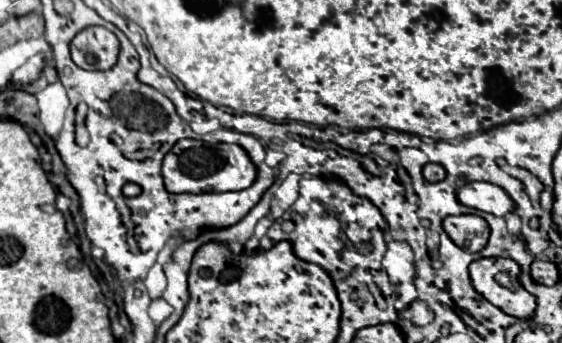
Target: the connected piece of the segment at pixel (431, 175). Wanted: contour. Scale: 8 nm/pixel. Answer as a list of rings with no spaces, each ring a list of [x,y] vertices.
[[[426,164],[424,166],[424,178],[428,182],[440,182],[440,180],[446,178],[446,172],[444,172],[444,168],[440,164]]]

